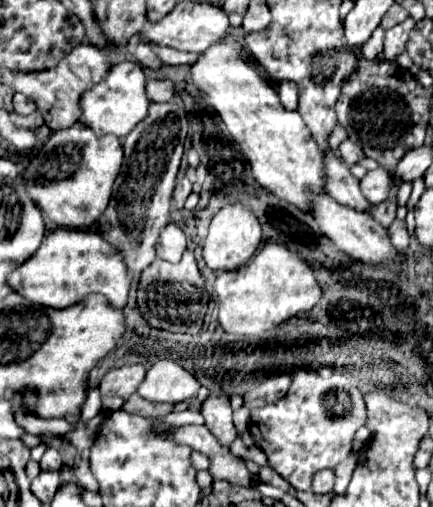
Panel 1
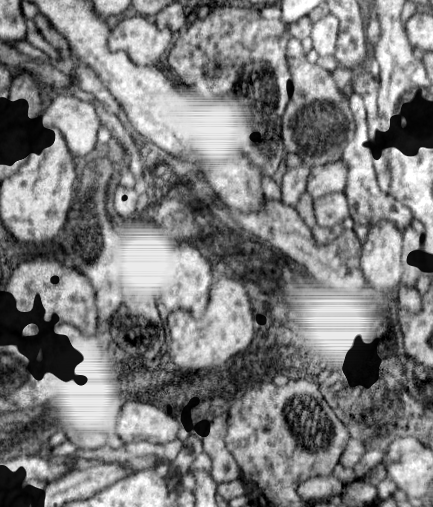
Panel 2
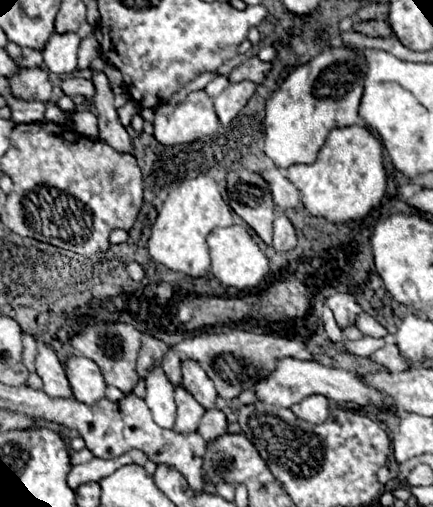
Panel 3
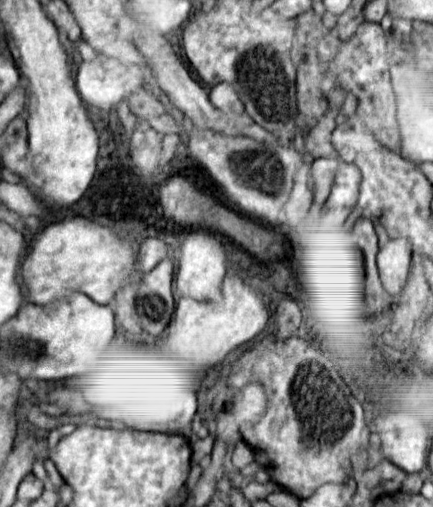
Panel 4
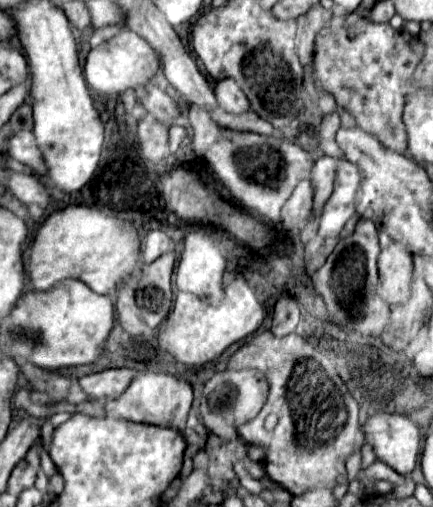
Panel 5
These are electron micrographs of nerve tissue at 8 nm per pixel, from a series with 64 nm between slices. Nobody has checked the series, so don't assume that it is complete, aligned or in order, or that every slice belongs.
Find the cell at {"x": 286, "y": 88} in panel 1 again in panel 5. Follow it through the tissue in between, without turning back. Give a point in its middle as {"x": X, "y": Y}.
{"x": 230, "y": 97}

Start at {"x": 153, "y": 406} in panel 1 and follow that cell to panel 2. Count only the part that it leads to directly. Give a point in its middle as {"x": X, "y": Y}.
{"x": 94, "y": 439}

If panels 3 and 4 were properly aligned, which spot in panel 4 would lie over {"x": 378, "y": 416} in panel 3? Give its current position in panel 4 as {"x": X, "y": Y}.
{"x": 178, "y": 51}

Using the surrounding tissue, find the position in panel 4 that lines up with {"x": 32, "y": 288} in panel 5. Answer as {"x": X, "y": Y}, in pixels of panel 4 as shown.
{"x": 33, "y": 300}

